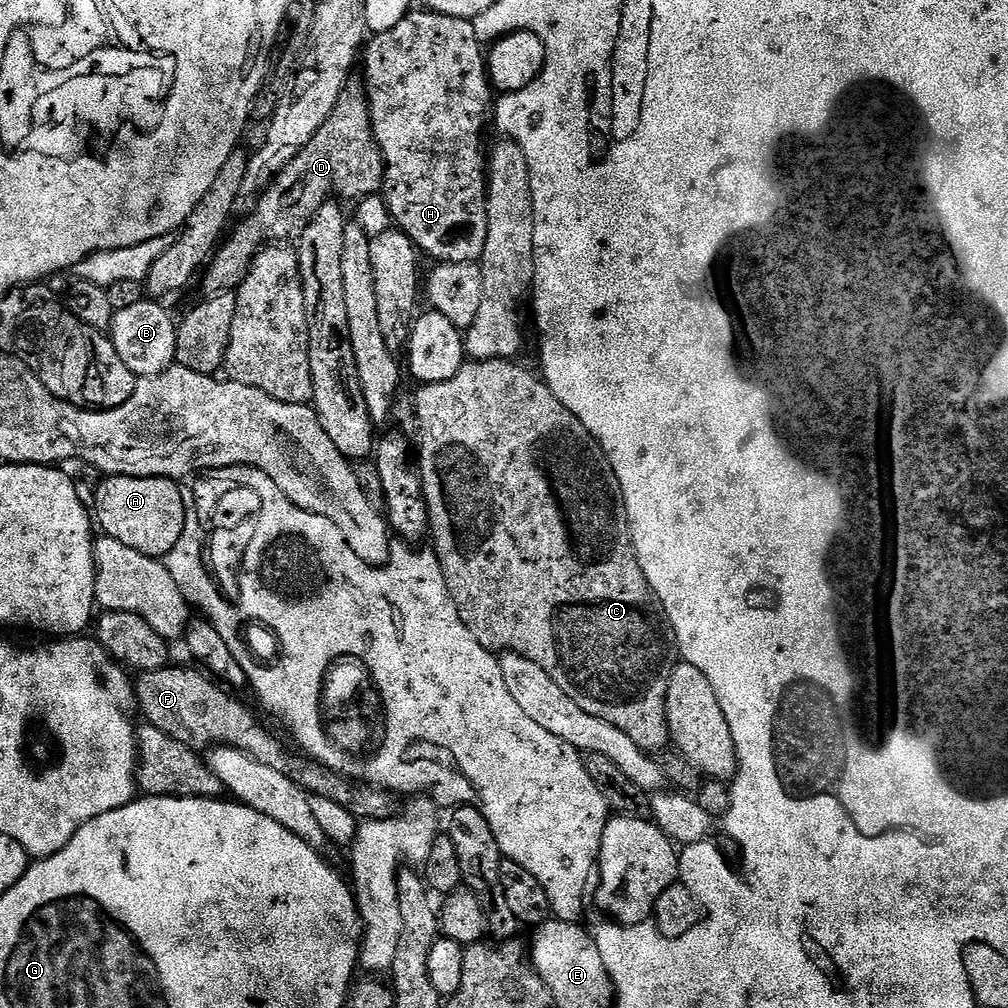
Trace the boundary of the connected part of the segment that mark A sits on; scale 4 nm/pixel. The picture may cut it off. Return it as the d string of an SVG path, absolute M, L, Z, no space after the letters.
M105 475L103 479L95 485L94 491L96 491L96 512L94 508L94 520L98 525L99 531L103 535L114 538L118 542L122 542L122 546L130 546L130 550L138 550L138 554L146 554L147 556L154 556L157 558L168 558L172 551L177 547L181 547L184 539L184 527L188 521L188 514L190 511L189 505L184 505L184 496L186 500L186 492L180 489L181 485L175 480L167 480L165 476L110 476Z

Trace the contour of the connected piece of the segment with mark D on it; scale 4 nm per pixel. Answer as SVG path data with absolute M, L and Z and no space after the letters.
M358 78L353 79L351 84L356 87L356 102L350 102L348 86L344 87L321 129L257 199L254 211L247 215L244 224L235 228L224 249L221 252L219 249L211 257L202 272L205 297L235 292L246 278L261 247L298 240L319 208L329 201L328 194L334 192L354 202L381 193L384 156L373 138L366 88Z

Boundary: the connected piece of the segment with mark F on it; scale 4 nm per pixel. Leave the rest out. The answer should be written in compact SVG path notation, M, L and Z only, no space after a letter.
M169 666L153 672L142 672L135 677L138 712L139 715L145 716L143 719L147 723L162 730L162 734L170 734L170 738L197 750L208 750L213 746L227 746L242 750L250 754L250 758L262 762L264 766L270 766L273 770L286 774L305 792L321 795L322 798L336 802L338 806L344 807L361 821L384 820L393 815L393 793L340 776L307 755L291 756L284 749L283 742L242 701L232 700L231 691L225 690L211 675L205 674L199 667L191 667Z

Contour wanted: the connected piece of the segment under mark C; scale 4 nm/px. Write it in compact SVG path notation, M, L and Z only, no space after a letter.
M472 360L446 382L425 384L416 396L416 420L420 423L420 485L424 488L424 501L428 507L428 526L430 529L431 547L442 566L442 574L446 578L446 586L458 606L458 614L462 622L478 638L483 648L493 654L507 651L517 652L530 662L534 662L586 714L594 714L594 718L602 718L602 722L610 722L610 726L618 726L622 734L626 734L643 752L659 754L669 747L668 715L666 714L666 698L670 686L670 674L678 663L678 649L672 634L672 623L658 603L656 593L652 591L650 582L642 570L636 557L636 548L632 544L632 531L628 529L628 515L624 509L624 495L620 489L618 478L600 448L600 443L588 433L586 426L554 394L539 375L527 372L520 362L511 360Z

